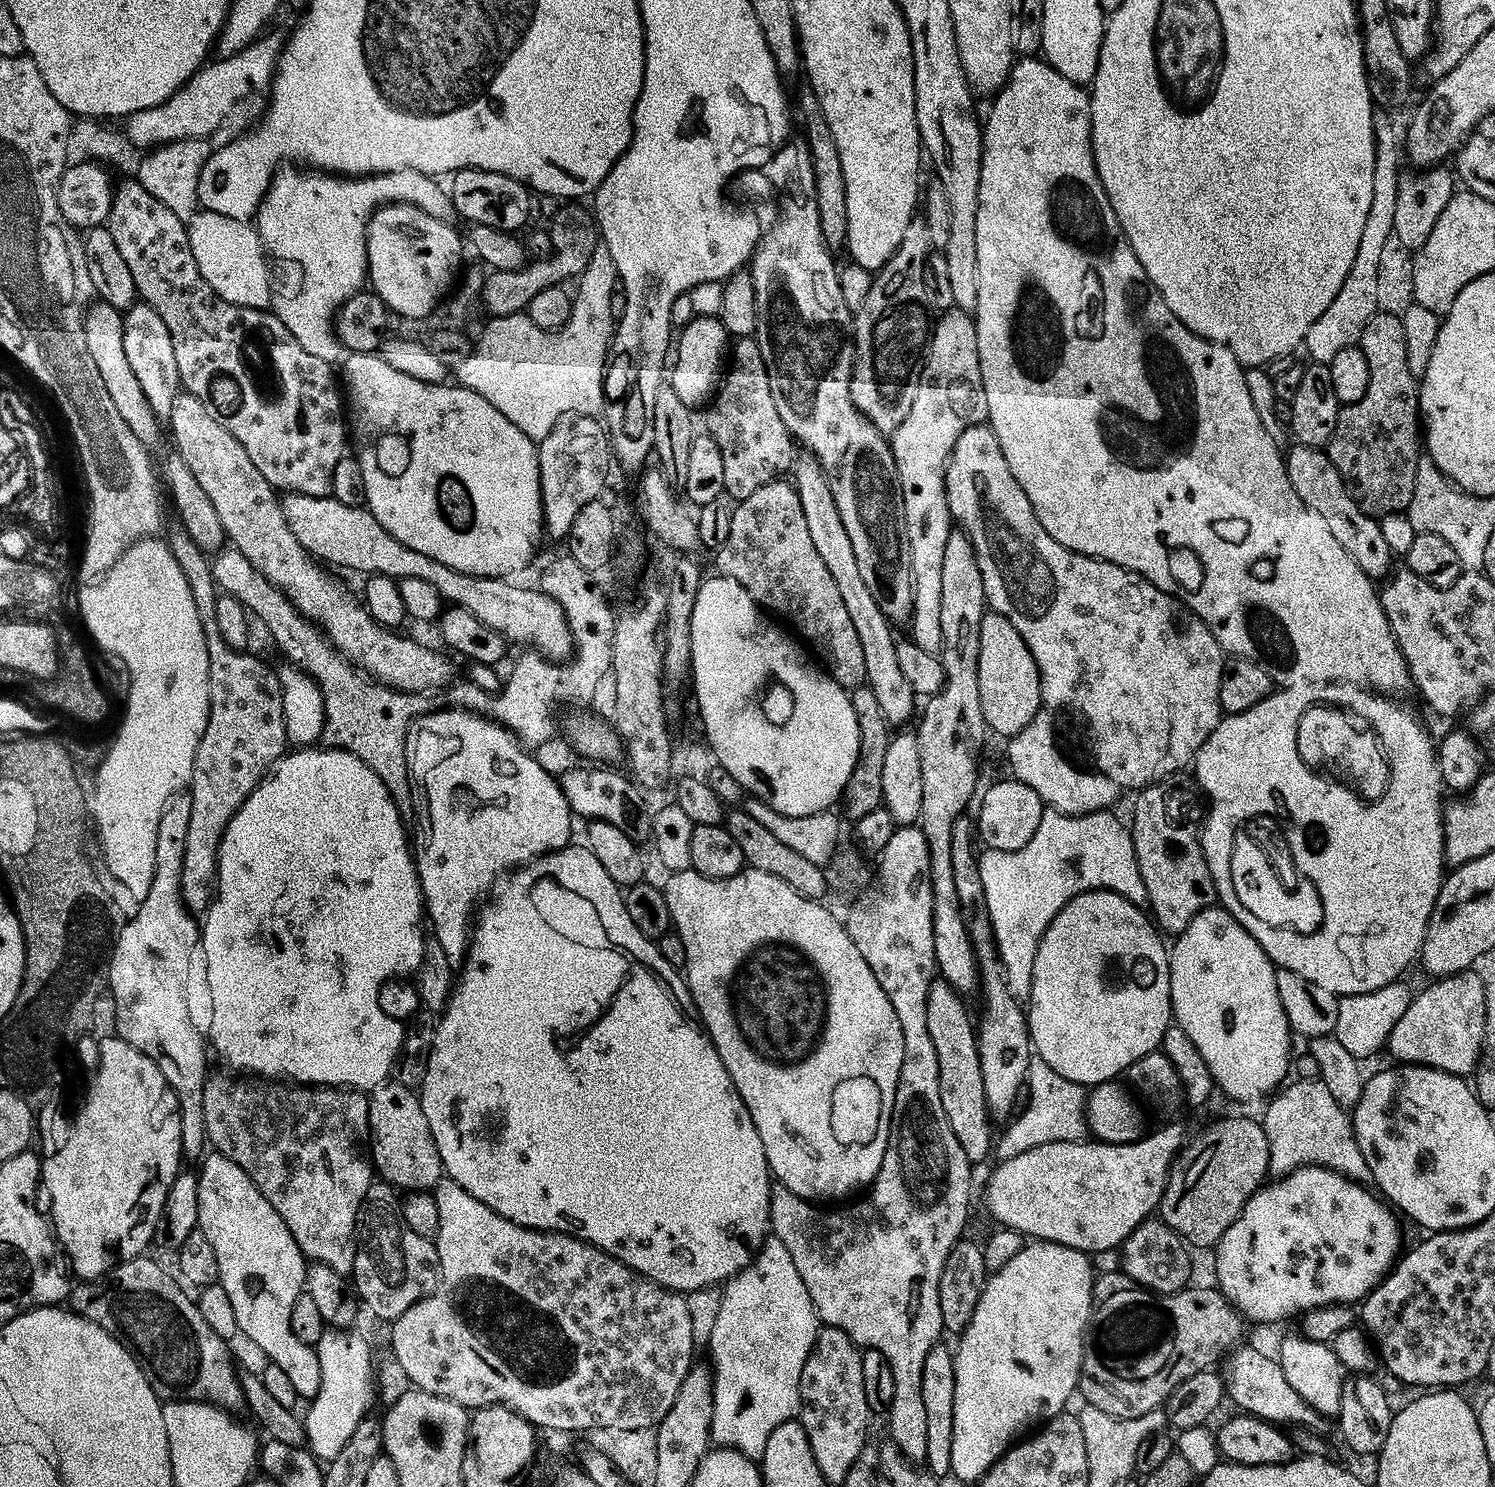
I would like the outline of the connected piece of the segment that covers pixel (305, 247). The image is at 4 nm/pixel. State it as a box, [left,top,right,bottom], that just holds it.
[254,168,450,365]

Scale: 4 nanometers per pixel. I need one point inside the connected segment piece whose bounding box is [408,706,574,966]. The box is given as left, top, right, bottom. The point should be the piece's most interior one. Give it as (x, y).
(489, 807)

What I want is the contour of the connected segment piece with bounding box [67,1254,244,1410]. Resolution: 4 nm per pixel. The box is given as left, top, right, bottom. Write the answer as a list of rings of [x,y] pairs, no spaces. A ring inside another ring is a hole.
[[[141,1254],[133,1260],[122,1260],[115,1264],[106,1279],[101,1278],[95,1283],[73,1283],[67,1303],[76,1315],[94,1322],[111,1336],[128,1336],[127,1343],[131,1351],[138,1357],[145,1378],[161,1401],[200,1400],[203,1404],[215,1404],[218,1408],[236,1410],[236,1407],[244,1404],[244,1391],[240,1389],[238,1368],[232,1365],[232,1356],[228,1353],[229,1345],[222,1338],[218,1338],[218,1334],[214,1334],[210,1326],[206,1326],[195,1299],[191,1295],[187,1296],[189,1293],[182,1287],[181,1281],[169,1272],[158,1261],[151,1260],[148,1254]]]

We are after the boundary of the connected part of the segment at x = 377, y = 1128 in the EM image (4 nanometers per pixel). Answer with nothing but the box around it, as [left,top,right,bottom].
[368,1082,444,1192]

